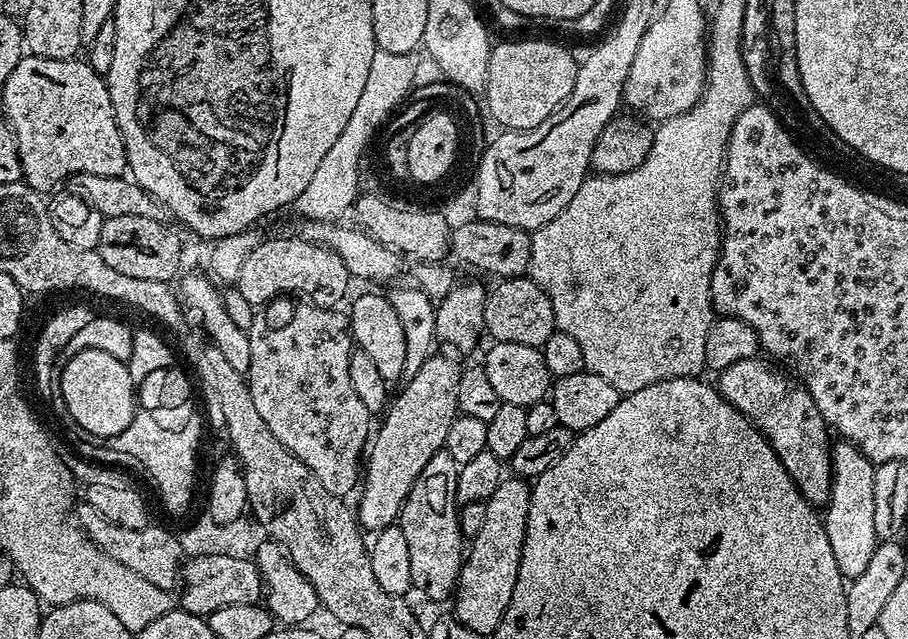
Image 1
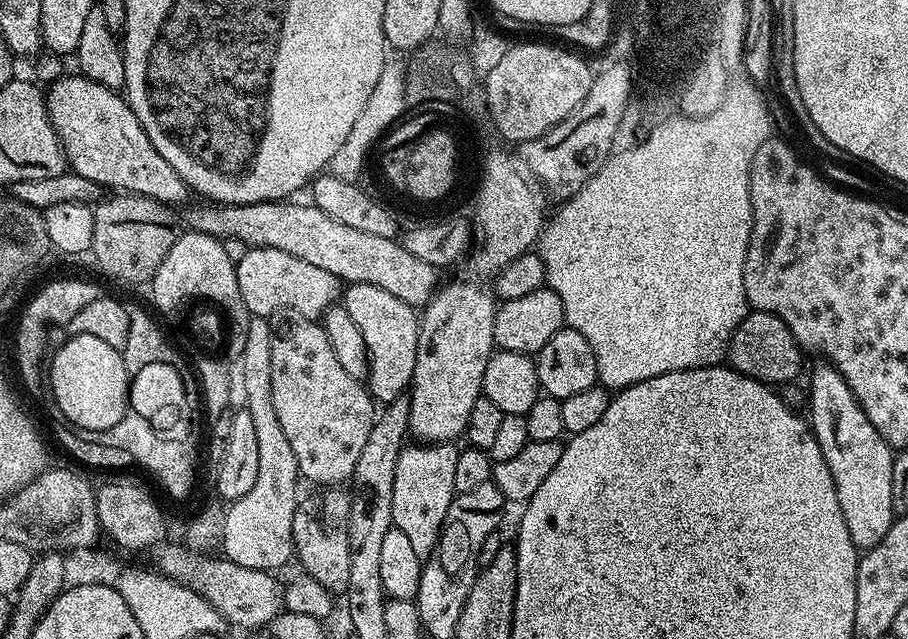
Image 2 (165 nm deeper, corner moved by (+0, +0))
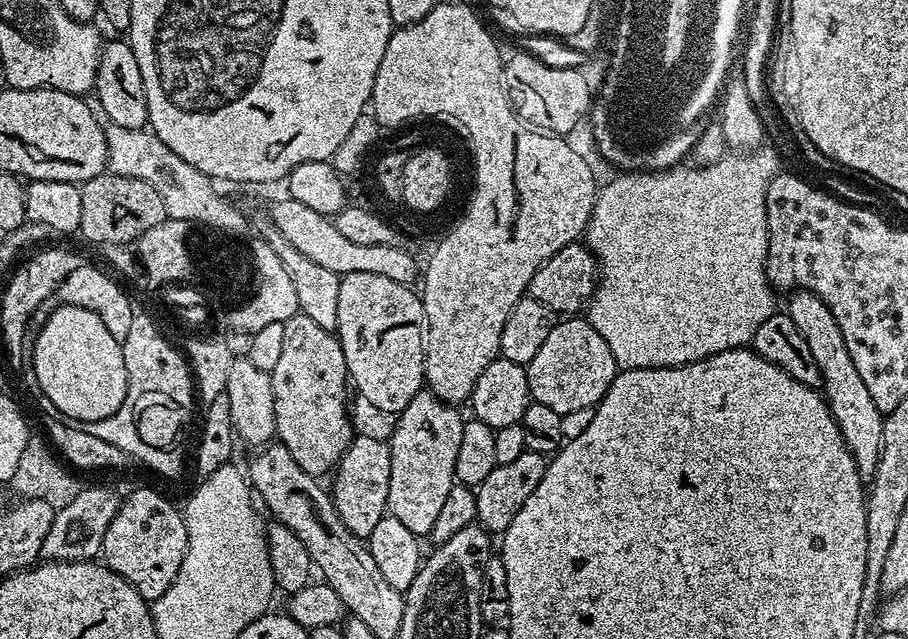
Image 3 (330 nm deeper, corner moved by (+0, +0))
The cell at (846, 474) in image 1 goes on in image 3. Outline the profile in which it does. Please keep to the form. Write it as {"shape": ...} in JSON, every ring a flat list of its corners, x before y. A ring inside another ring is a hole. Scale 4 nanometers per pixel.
{"shape":[[796,290,789,296,792,297,788,300,786,311,794,326,798,326,798,334,806,338,810,354,814,354,814,362,820,371,824,403,836,419,838,430,861,477,870,478,878,466,885,413,880,412,878,406,874,406,874,398,870,398,866,382,862,382,858,370,854,367,854,358,850,358,850,350,846,350,846,338,842,338,842,330,838,330,838,322,834,322,834,314,830,314,828,305,823,304,812,292]]}

